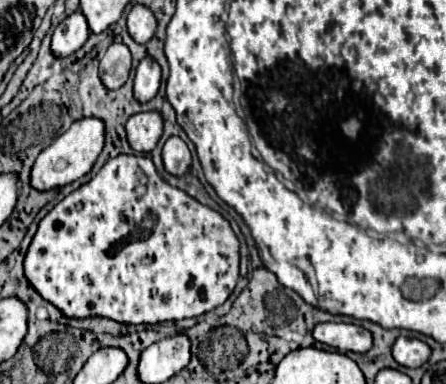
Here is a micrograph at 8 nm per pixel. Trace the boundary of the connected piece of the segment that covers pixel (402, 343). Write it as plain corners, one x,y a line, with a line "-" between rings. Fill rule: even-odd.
398,337
392,345
392,355
402,367
422,367
430,357
430,347
420,339

